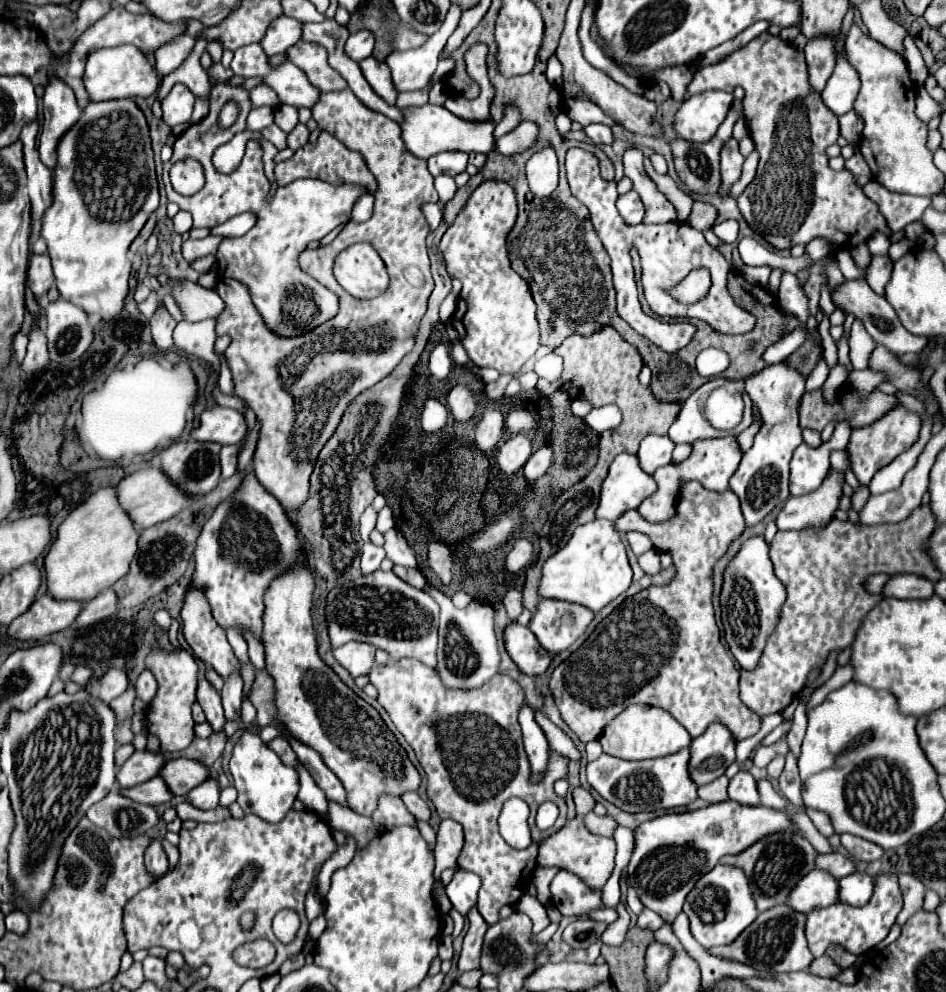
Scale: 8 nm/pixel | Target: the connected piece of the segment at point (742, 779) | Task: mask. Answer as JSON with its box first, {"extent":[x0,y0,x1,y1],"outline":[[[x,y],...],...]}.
{"extent":[727,771,759,805],"outline":[[[739,771],[727,787],[729,799],[741,803],[741,805],[759,805],[759,793],[757,793],[757,781],[751,773]]]}

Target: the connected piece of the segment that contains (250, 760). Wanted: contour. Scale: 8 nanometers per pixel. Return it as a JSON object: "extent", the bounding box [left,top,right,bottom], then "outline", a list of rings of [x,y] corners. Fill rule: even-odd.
{"extent":[229,733,299,823],"outline":[[[243,733],[233,749],[229,769],[237,789],[237,803],[245,813],[253,813],[267,823],[279,823],[293,807],[299,791],[299,775],[293,767],[283,765],[281,759],[259,739],[259,735]]]}

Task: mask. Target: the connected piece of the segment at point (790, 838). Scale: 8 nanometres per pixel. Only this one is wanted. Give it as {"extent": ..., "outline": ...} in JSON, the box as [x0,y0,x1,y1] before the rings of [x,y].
{"extent":[721,831,817,911],"outline":[[[781,831],[765,835],[761,841],[753,843],[739,855],[725,855],[721,857],[721,863],[737,865],[745,871],[749,885],[753,889],[753,897],[759,911],[767,911],[779,903],[785,903],[785,897],[789,897],[789,889],[811,869],[815,869],[815,855],[817,851],[811,847],[811,843],[793,831]]]}

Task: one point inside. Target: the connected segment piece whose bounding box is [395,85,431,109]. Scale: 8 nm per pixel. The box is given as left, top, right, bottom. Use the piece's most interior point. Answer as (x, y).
(414, 98)

